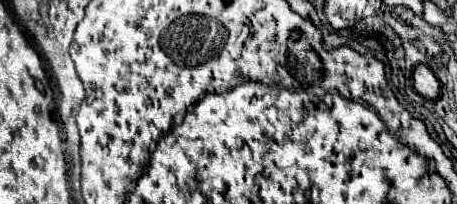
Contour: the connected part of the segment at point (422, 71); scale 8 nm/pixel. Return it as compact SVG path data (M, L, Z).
M418 65L412 72L413 86L424 98L436 98L440 94L441 83L426 65Z

